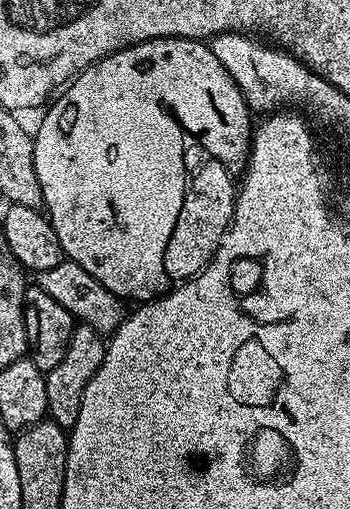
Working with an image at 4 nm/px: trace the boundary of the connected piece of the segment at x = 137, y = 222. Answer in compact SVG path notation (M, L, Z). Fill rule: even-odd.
M149 39L143 43L113 51L90 67L85 67L79 75L70 80L65 90L45 108L45 111L46 116L43 117L38 132L35 130L32 135L34 164L36 165L36 177L40 181L40 189L42 190L44 214L50 220L52 229L60 241L63 256L80 265L80 268L90 273L104 289L110 290L122 301L128 301L128 299L149 301L160 295L165 295L172 280L168 277L168 273L164 273L164 249L168 249L168 237L172 237L172 229L176 229L176 217L180 217L180 205L188 182L186 147L182 144L181 123L202 123L204 134L226 135L227 147L216 151L217 158L230 165L235 165L234 163L245 164L246 158L250 155L250 140L252 138L250 118L252 118L252 112L246 103L246 98L240 93L236 81L232 81L228 69L224 69L224 65L220 65L216 53L212 53L212 49L205 42L197 39Z

